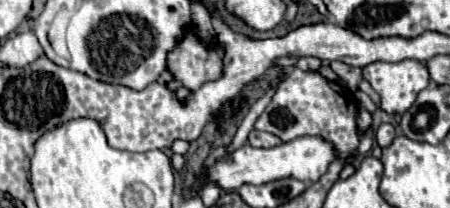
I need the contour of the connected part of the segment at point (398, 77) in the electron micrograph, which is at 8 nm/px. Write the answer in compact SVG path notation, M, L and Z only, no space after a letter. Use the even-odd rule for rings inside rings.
M404 60L404 62L396 62L396 64L388 64L388 62L368 64L364 68L364 80L368 80L370 86L380 94L382 102L379 107L388 114L404 114L414 104L418 92L430 84L426 66L424 66L424 62L418 62L418 60Z

